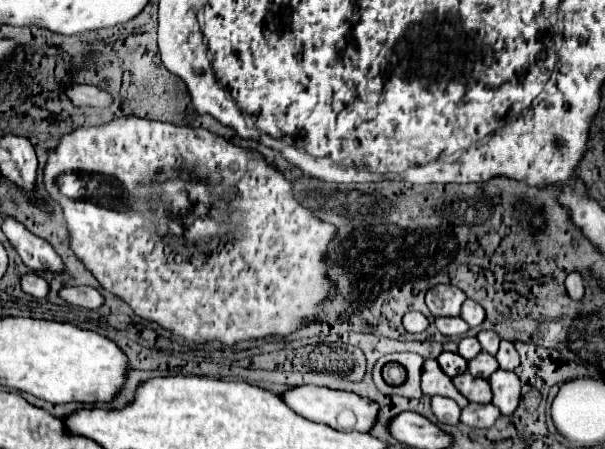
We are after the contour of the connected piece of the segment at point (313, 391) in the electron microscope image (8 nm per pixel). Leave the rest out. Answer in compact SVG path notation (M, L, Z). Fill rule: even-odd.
M297 386L297 388L291 388L289 392L285 392L283 396L285 396L285 402L297 414L301 414L313 422L327 424L341 432L349 432L349 430L371 432L371 428L377 422L377 414L379 414L379 406L373 400L353 394L353 392L345 392L345 390L331 390L331 388L319 388L319 386Z

